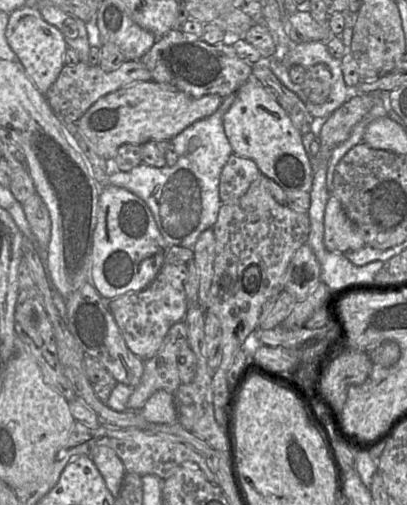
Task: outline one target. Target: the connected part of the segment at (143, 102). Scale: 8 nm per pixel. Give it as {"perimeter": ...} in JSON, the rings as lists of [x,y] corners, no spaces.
{"perimeter":[[[137,82],[101,97],[74,123],[79,128],[79,139],[98,156],[109,160],[115,158],[118,148],[124,144],[170,142],[194,122],[215,113],[222,101],[215,94],[195,98],[169,85]]]}

